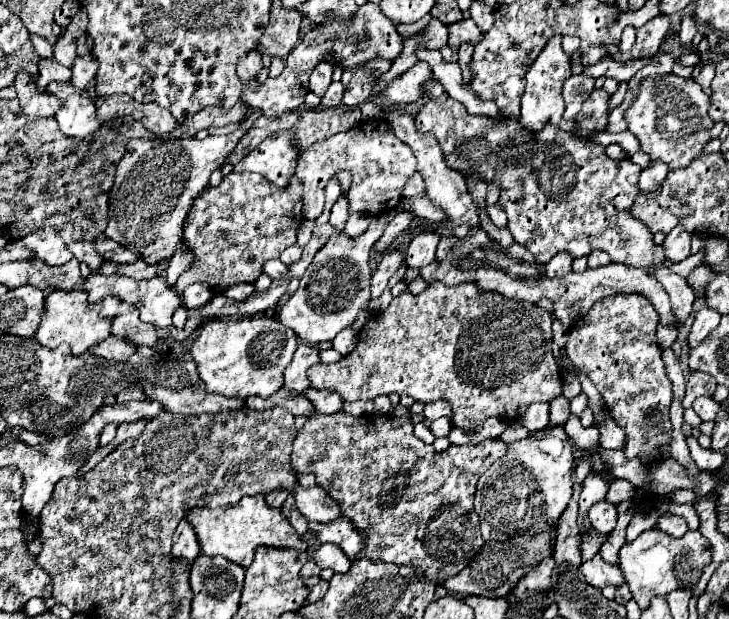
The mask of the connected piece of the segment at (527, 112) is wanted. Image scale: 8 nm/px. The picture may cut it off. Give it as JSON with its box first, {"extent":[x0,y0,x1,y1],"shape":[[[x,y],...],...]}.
{"extent":[520,36,570,134],"shape":[[[562,36],[552,38],[546,48],[540,52],[540,56],[536,58],[536,62],[530,66],[530,70],[526,72],[526,88],[522,94],[522,114],[520,114],[520,126],[532,134],[540,132],[544,128],[546,122],[558,124],[562,120],[564,114],[564,100],[562,100],[562,84],[566,82],[566,78],[570,78],[570,62],[560,46]]]}

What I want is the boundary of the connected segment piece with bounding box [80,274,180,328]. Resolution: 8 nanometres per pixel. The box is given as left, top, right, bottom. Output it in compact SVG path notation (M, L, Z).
M90 274L88 278L82 280L80 288L88 292L88 298L90 298L92 304L100 302L106 294L114 294L114 296L122 298L124 302L134 304L138 308L138 312L140 312L140 320L142 322L150 322L156 328L168 328L168 326L172 326L172 314L174 314L176 306L180 306L180 296L160 276L156 276L152 280L132 280L132 278L118 276L118 274L110 274L110 276Z

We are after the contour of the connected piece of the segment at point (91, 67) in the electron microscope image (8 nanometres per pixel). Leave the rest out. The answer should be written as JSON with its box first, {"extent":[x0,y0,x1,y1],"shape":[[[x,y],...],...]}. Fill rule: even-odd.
{"extent":[70,54,98,90],"shape":[[[88,54],[88,56],[78,56],[78,58],[74,60],[74,64],[72,64],[72,80],[70,80],[70,82],[72,82],[76,88],[84,90],[86,84],[88,84],[90,80],[94,80],[96,72],[98,72],[98,62],[96,62],[96,58],[94,58],[92,54]]]}

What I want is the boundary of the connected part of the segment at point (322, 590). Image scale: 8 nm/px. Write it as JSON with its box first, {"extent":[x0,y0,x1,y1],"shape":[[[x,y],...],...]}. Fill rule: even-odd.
{"extent":[308,580,328,602],"shape":[[[314,580],[314,586],[310,586],[310,596],[308,596],[308,602],[318,602],[328,590],[328,582],[324,580]]]}

